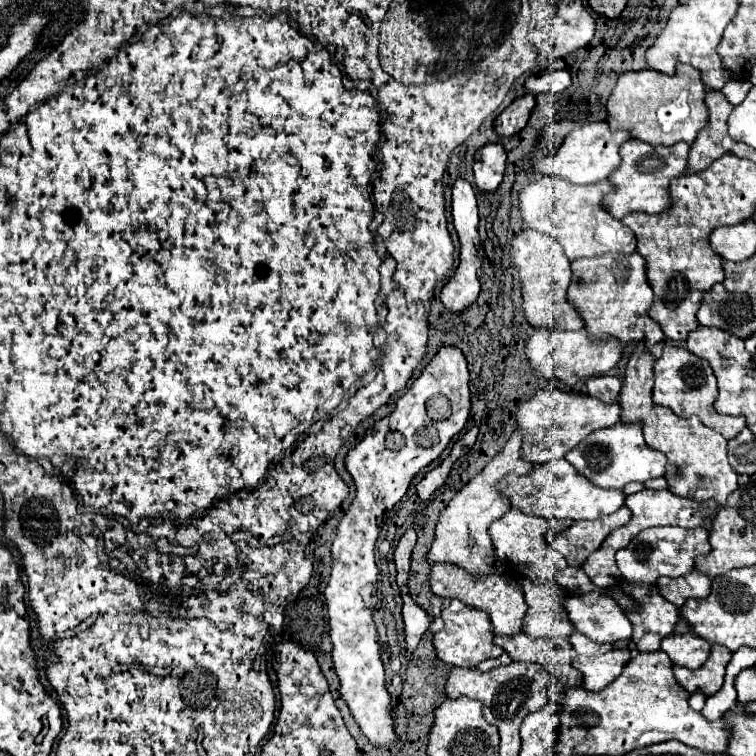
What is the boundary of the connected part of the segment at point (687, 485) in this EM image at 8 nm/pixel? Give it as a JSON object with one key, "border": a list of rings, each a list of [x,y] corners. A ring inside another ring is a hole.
{"border":[[[644,343],[636,347],[632,353],[628,367],[626,367],[626,377],[620,393],[620,407],[622,407],[622,423],[642,423],[644,427],[644,437],[650,449],[662,451],[668,459],[666,463],[666,481],[668,481],[668,491],[674,495],[704,503],[708,499],[714,499],[716,513],[724,509],[728,495],[738,489],[738,475],[732,471],[728,465],[728,455],[726,455],[726,439],[718,435],[716,431],[708,429],[706,425],[700,423],[700,419],[690,417],[682,419],[674,415],[672,411],[664,407],[656,407],[652,403],[652,385],[654,385],[654,357],[648,353]]]}

